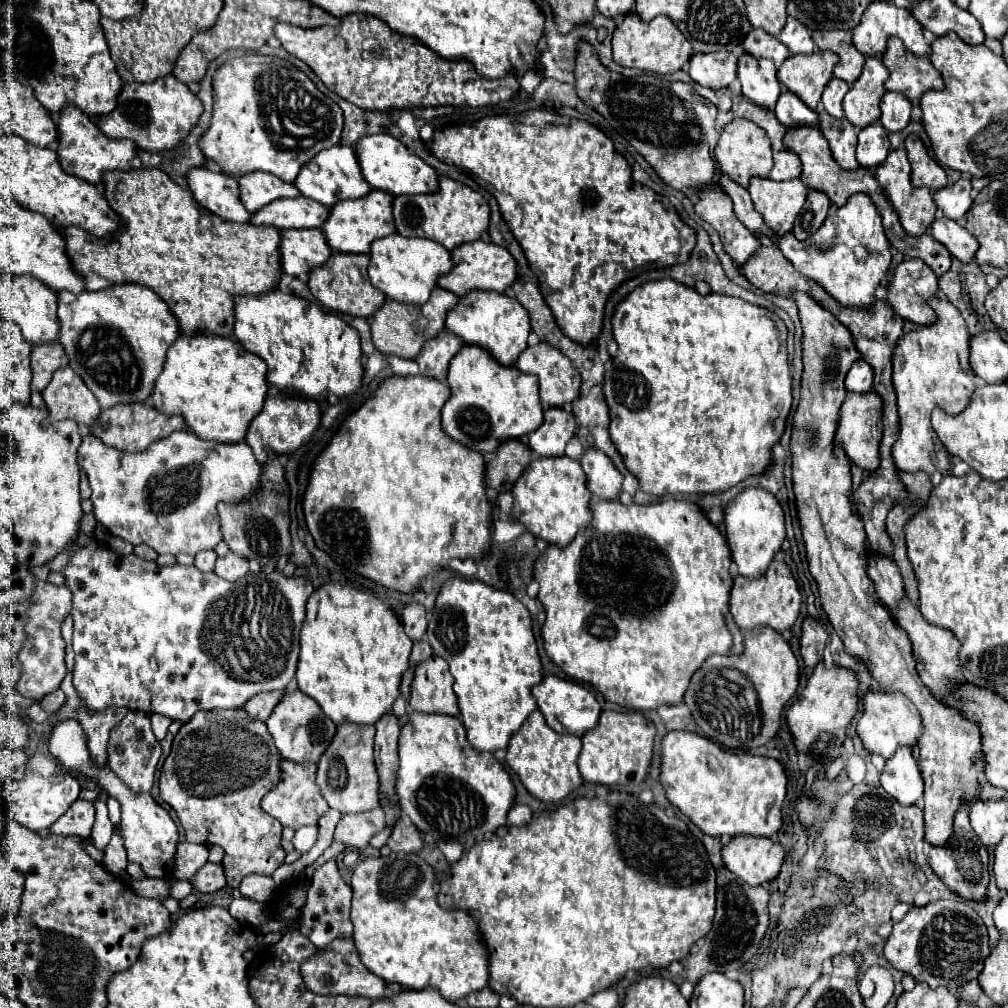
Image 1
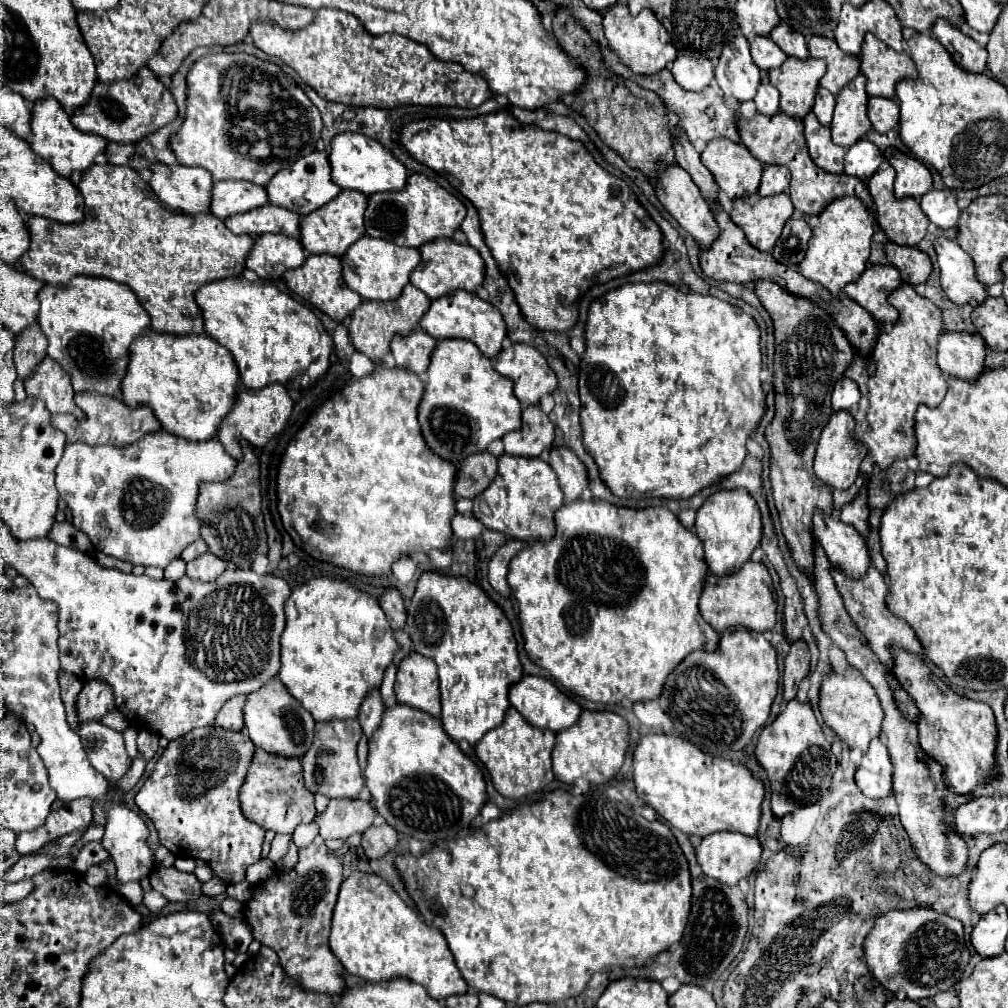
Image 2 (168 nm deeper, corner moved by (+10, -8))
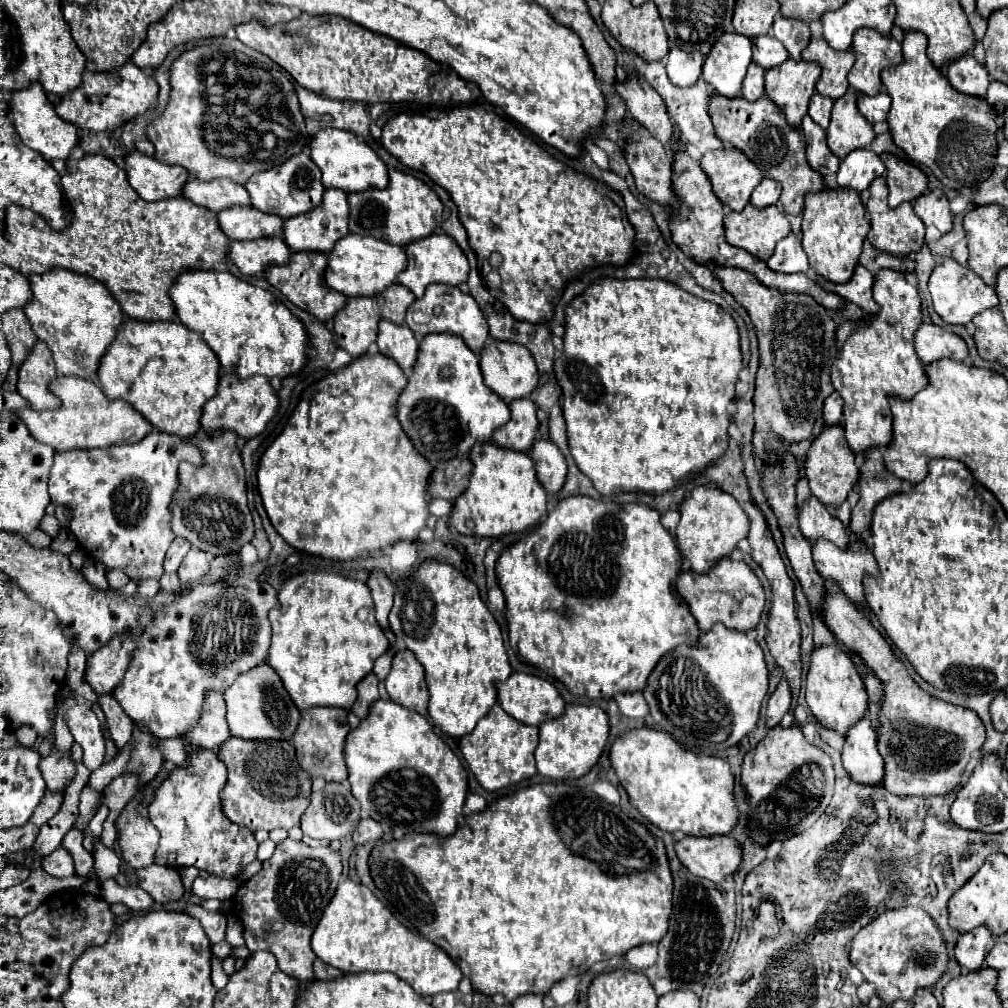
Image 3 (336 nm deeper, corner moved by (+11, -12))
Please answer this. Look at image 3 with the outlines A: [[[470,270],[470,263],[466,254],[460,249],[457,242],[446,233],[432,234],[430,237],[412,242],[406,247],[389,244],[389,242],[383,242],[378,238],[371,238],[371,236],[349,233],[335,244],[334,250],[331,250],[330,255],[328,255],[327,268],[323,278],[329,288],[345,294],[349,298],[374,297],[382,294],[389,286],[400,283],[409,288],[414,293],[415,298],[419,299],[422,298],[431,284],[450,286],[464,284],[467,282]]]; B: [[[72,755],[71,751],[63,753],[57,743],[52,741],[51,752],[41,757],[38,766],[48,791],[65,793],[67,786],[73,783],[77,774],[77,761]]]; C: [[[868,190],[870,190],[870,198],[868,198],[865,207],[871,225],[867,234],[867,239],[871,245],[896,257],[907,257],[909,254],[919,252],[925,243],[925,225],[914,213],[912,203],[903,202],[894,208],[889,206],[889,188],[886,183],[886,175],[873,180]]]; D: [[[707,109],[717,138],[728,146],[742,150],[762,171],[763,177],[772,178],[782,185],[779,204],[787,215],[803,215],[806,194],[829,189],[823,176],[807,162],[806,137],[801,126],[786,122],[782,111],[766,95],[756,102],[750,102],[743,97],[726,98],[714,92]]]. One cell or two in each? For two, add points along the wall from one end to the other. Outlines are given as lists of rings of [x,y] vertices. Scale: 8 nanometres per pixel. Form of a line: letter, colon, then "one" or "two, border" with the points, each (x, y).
A: two, border (405, 247), (406, 267), (397, 276), (397, 282)
B: one
C: one
D: one

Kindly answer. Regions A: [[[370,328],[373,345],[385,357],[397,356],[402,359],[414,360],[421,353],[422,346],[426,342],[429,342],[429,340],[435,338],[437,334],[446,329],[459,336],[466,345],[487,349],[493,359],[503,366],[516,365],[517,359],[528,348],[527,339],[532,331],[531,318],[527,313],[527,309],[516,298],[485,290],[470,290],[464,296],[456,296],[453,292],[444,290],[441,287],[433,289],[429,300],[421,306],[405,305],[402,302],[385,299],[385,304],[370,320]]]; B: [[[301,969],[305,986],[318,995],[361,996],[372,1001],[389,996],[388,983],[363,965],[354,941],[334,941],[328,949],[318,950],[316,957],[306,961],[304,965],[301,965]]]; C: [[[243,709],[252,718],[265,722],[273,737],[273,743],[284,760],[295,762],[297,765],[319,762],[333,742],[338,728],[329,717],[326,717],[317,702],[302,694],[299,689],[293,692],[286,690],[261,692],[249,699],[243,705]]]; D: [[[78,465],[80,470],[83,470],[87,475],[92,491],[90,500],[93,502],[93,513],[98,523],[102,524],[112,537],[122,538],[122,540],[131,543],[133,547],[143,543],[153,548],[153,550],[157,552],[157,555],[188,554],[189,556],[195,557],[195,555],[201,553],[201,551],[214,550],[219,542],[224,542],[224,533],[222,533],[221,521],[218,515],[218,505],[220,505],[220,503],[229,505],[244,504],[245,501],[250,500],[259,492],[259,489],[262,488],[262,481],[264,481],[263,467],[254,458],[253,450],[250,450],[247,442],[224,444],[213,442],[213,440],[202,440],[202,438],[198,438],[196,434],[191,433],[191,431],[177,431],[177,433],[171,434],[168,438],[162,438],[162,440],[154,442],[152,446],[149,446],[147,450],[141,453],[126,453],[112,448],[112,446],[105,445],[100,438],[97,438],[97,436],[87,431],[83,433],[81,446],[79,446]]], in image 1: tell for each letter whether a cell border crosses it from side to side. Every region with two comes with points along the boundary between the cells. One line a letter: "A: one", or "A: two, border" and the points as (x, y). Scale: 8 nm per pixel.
A: two, border (460, 296), (458, 302), (446, 314), (444, 320), (445, 328)
B: one
C: two, border (286, 692), (275, 707), (265, 722)
D: one

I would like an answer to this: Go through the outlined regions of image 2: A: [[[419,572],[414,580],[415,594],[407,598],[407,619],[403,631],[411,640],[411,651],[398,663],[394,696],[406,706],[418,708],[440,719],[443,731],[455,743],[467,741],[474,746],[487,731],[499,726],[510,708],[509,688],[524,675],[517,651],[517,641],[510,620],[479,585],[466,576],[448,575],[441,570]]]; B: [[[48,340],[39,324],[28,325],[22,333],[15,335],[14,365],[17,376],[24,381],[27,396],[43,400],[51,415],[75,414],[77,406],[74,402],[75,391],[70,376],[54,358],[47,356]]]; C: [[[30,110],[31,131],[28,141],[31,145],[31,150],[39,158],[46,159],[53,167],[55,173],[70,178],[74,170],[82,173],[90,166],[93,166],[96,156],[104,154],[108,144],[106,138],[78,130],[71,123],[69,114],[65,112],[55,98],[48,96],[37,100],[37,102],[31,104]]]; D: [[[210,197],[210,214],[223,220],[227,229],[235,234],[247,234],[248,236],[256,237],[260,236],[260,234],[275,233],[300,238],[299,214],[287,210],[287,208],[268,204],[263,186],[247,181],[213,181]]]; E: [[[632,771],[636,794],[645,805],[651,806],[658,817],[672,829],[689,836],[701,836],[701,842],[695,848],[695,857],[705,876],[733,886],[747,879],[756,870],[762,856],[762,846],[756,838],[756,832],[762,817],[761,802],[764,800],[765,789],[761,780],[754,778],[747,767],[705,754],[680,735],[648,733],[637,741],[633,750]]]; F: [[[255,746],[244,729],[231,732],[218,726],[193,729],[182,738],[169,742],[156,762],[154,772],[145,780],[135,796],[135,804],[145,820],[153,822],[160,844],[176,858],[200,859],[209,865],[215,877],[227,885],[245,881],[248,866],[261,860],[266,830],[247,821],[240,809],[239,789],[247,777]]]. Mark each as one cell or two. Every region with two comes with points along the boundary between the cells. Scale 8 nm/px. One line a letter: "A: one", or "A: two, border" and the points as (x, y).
A: two, border (411, 649), (426, 655), (435, 664), (441, 707), (440, 718)
B: two, border (47, 356), (34, 368), (23, 380)
C: one
D: two, border (267, 204), (265, 203), (241, 213), (231, 214), (223, 220)
E: two, border (755, 837), (745, 833), (722, 830), (701, 838)
F: one

